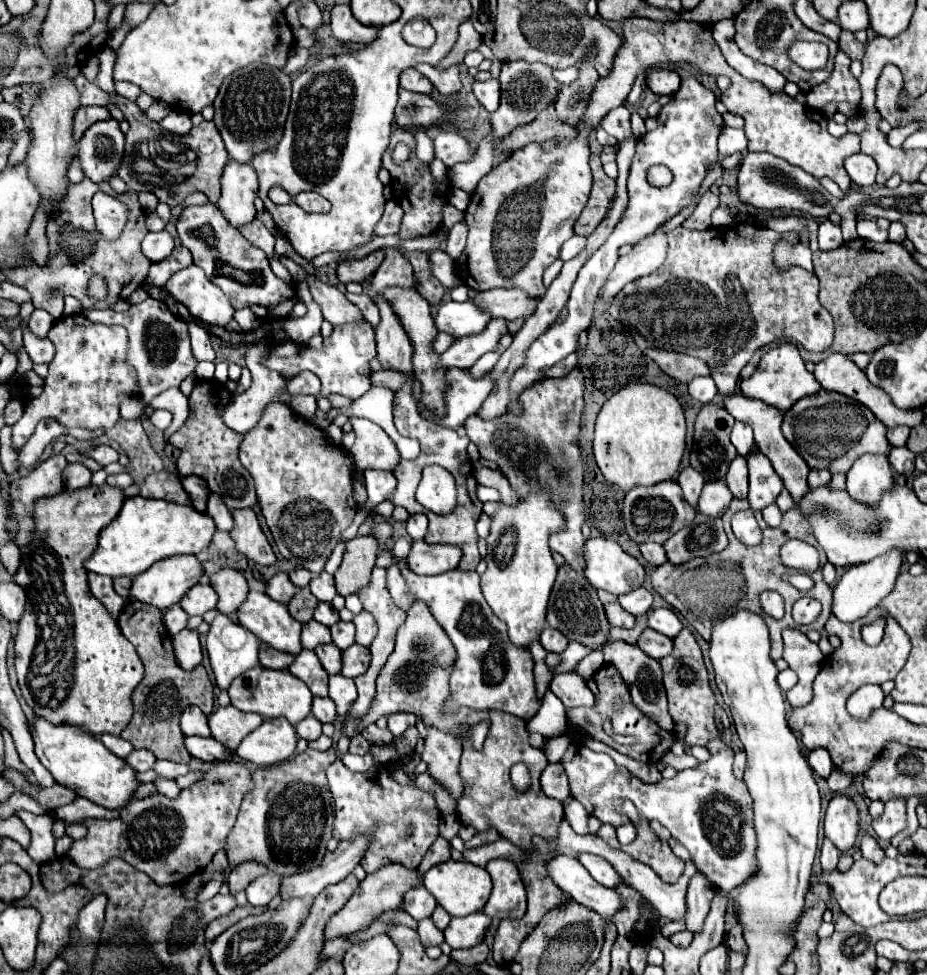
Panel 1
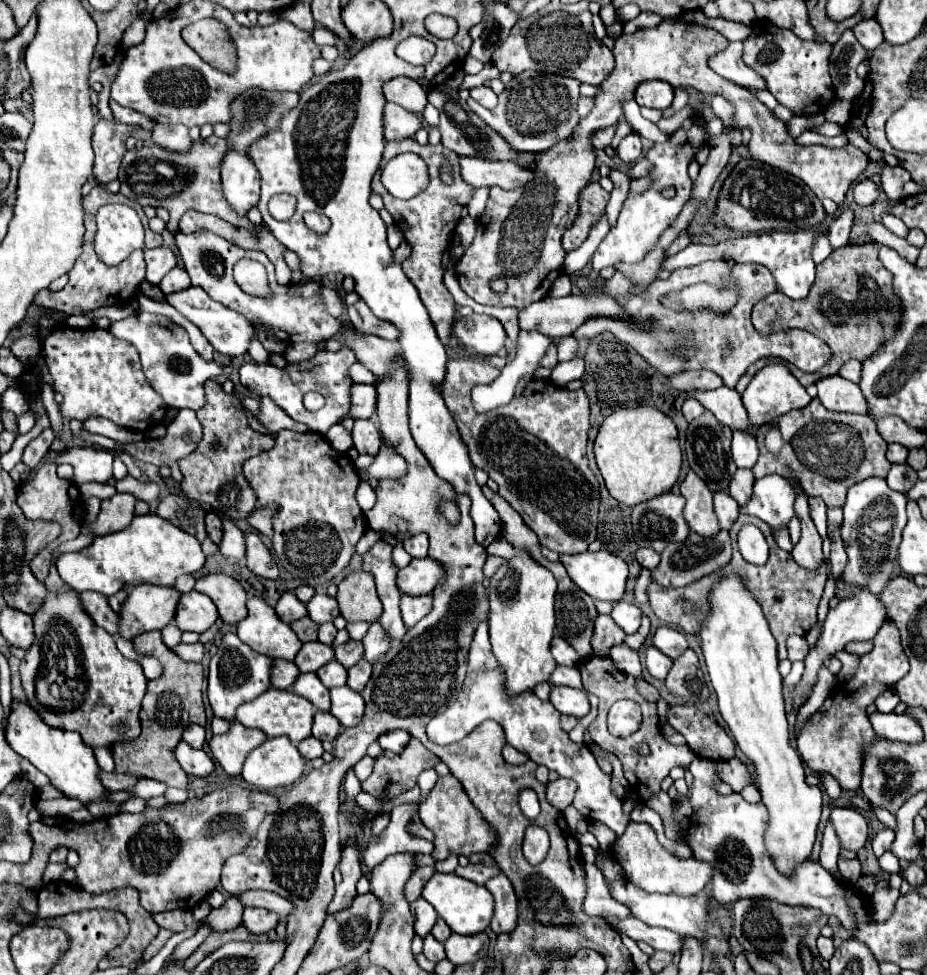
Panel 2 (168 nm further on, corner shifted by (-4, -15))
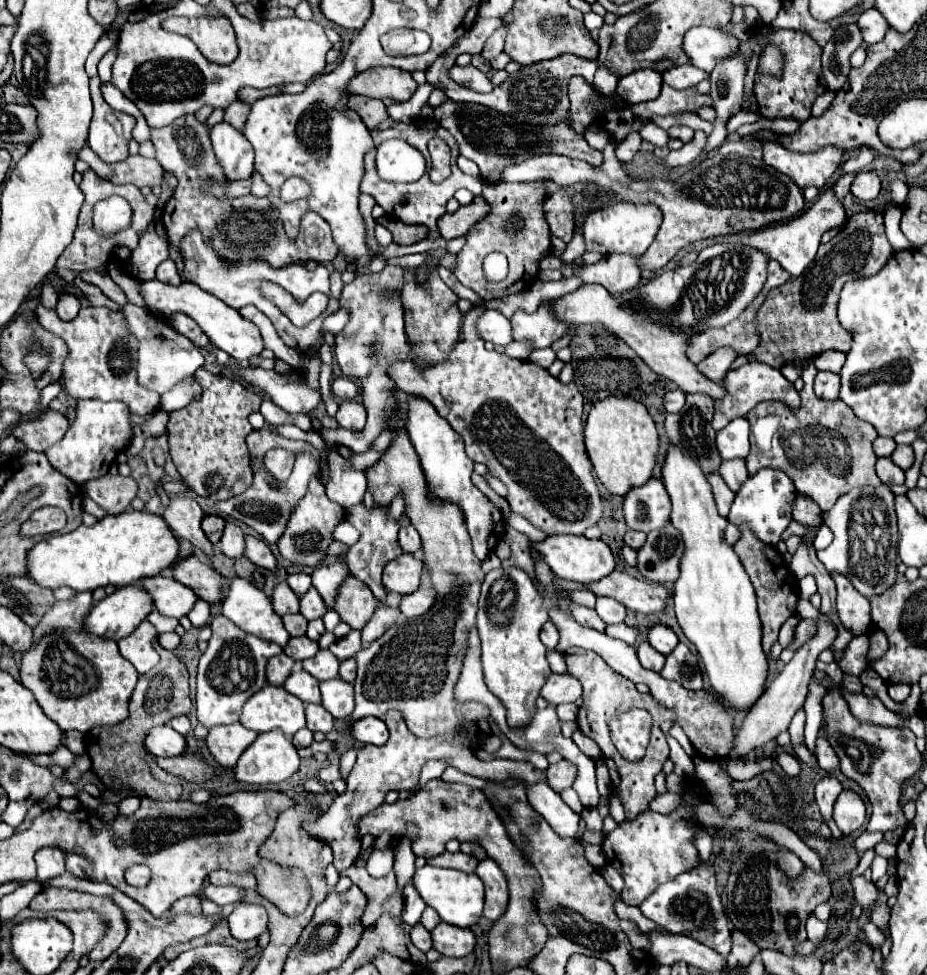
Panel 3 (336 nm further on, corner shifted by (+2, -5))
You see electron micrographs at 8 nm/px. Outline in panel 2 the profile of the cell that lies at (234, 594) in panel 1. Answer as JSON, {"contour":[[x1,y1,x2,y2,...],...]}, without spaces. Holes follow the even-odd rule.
{"contour":[[223,573,205,575,205,577,197,579,195,589,213,599,223,623,237,625,241,619,245,619,247,593,233,577,223,575]]}

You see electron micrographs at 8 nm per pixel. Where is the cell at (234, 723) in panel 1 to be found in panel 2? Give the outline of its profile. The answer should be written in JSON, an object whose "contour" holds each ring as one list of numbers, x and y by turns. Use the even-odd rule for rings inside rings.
{"contour":[[233,721,227,733,213,735,213,739,209,741,209,747,215,761,221,763,227,775,239,775,249,751,259,747,263,741,265,741,263,731,247,729,241,723]]}

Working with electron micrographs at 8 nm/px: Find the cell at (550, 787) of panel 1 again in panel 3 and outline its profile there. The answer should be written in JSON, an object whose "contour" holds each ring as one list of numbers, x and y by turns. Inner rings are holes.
{"contour":[[559,761,555,765,549,765,549,769,545,771,547,773,547,779,549,779,549,787,557,793,561,793,563,789,571,787,575,777,577,777,577,769,575,765,571,765,569,761]]}

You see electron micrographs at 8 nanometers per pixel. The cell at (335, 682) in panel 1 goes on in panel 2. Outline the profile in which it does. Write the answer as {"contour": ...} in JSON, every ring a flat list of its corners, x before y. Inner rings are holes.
{"contour":[[347,685,331,689,331,715,339,719,343,727,355,727,363,717,365,701,357,691,351,691]]}

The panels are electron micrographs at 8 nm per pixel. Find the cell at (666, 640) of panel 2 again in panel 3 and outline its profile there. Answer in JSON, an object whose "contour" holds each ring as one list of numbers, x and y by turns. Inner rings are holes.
{"contour":[[655,625,653,629,649,629,649,643,661,655,669,655,679,641,677,641,677,635,673,633,673,629,669,629,665,625]]}

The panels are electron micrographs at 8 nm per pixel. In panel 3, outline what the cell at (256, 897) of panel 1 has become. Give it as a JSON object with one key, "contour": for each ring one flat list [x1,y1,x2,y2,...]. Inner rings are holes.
{"contour":[[237,903,235,911,229,915,231,935,239,941,257,939,267,931,267,911,261,905]]}

